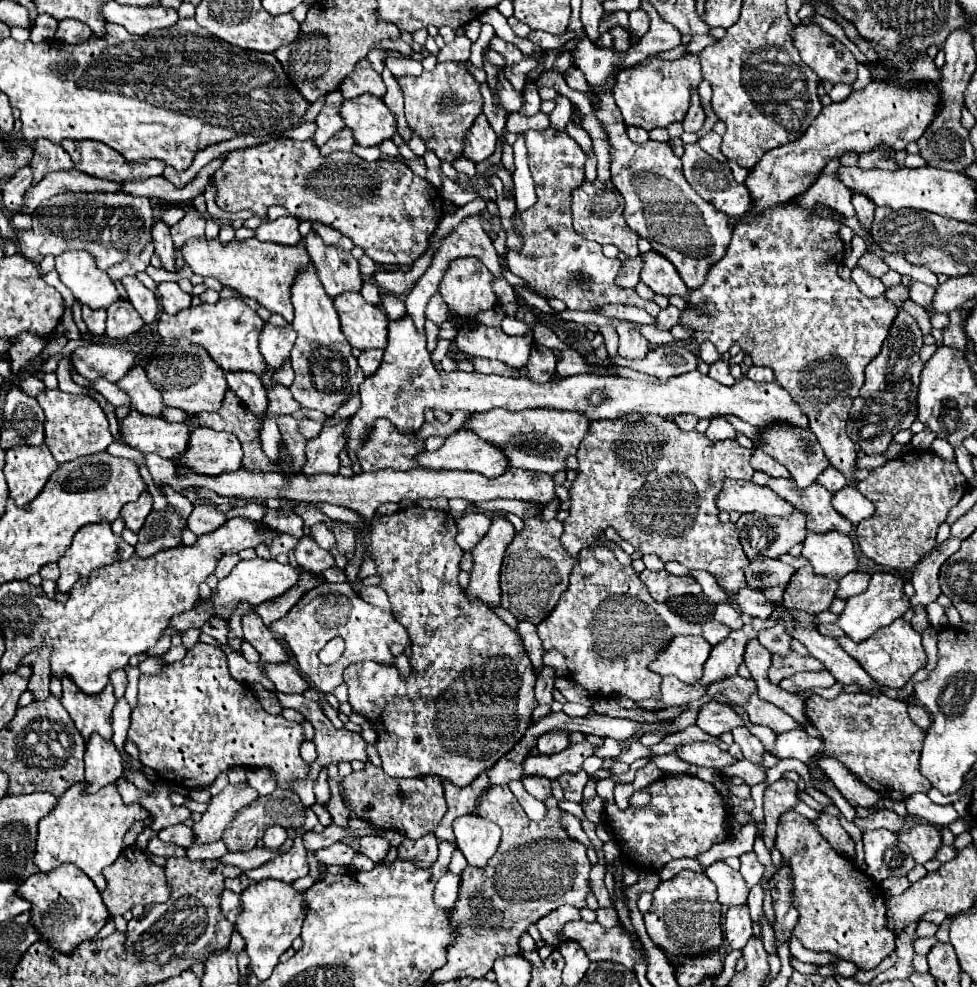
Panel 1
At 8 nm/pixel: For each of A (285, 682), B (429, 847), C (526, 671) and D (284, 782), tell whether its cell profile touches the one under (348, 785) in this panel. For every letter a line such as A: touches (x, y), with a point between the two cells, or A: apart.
A: apart
B: touches (419, 837)
C: touches (411, 777)
D: apart

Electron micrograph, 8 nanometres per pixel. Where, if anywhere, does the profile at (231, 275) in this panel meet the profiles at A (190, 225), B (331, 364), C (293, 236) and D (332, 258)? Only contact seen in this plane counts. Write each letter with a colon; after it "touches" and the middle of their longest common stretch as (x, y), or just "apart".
A: touches (190, 238)
B: touches (290, 292)
C: touches (276, 242)
D: touches (307, 251)

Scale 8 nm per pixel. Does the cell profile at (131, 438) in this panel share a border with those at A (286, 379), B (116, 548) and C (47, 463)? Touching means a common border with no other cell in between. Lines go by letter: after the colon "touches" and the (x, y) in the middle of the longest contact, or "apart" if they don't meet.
A: apart
B: apart
C: apart

